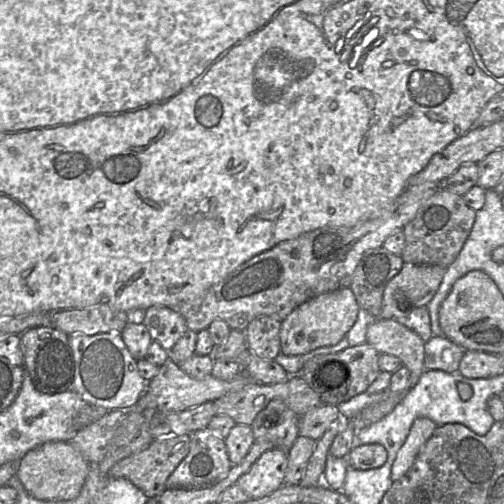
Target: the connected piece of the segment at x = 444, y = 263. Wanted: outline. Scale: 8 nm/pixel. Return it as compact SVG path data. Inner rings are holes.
M439 189L418 210L416 216L403 228L404 249L400 255L405 263L437 265L447 268L458 257L476 218L476 211L467 206L463 196Z

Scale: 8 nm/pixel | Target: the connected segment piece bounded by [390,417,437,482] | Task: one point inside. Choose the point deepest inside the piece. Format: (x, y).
(422, 428)

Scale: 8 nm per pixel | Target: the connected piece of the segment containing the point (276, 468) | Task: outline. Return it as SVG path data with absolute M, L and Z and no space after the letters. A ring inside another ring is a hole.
M272 448L264 452L235 484L251 499L263 498L285 484L287 464L287 452Z

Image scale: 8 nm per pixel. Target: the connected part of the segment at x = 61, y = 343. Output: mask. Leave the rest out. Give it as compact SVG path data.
M39 326L26 330L20 335L23 367L29 375L35 389L45 394L55 394L71 389L74 377L74 362L68 335L49 326Z

